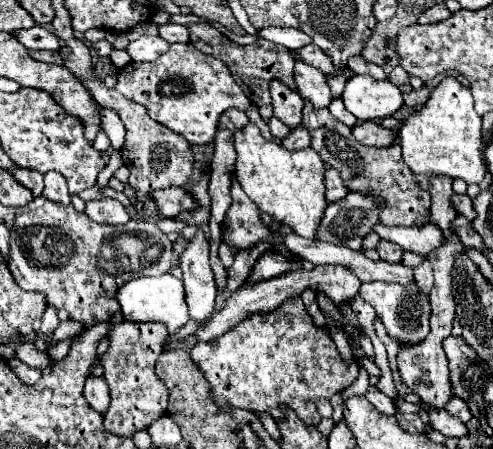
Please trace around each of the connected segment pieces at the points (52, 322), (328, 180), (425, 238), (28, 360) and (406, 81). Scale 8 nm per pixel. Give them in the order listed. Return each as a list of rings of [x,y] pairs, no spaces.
[[[48,306],[46,312],[44,312],[44,316],[42,316],[42,326],[40,326],[40,330],[38,330],[38,336],[48,344],[48,342],[50,342],[50,334],[52,334],[52,330],[54,330],[58,324],[60,324],[60,320],[58,320],[56,308]]]
[[[330,168],[330,170],[326,172],[324,186],[326,186],[326,200],[328,200],[328,204],[338,202],[338,200],[342,200],[342,198],[348,194],[348,190],[346,190],[340,174],[338,174],[334,168]]]
[[[378,222],[372,230],[382,240],[396,242],[400,244],[400,248],[416,252],[420,256],[426,256],[428,252],[444,244],[444,234],[440,234],[440,228],[436,228],[434,224],[424,224],[424,228],[388,228]]]
[[[24,342],[24,344],[20,344],[20,346],[16,348],[14,356],[16,356],[18,360],[22,360],[24,364],[32,366],[32,368],[40,368],[40,370],[42,370],[42,368],[50,366],[50,358],[48,358],[44,352],[36,350],[36,346],[34,346],[32,342]]]
[[[402,66],[394,68],[394,72],[388,74],[388,80],[390,80],[392,84],[396,84],[402,92],[410,92],[410,90],[412,90],[412,86],[410,86],[410,76],[406,74],[406,70],[404,70]]]

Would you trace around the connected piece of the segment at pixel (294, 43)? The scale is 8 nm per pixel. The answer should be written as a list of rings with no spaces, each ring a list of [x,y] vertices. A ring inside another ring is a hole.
[[[262,28],[256,32],[256,36],[276,42],[276,44],[282,44],[288,50],[298,50],[312,42],[310,36],[306,36],[302,30],[296,30],[296,28]]]

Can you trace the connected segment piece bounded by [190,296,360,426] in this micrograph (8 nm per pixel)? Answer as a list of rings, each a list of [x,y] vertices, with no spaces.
[[[300,296],[296,300],[284,302],[280,308],[276,308],[276,312],[270,312],[268,316],[248,316],[244,324],[238,324],[236,328],[232,328],[232,332],[226,332],[224,336],[220,336],[220,340],[198,342],[192,348],[190,356],[192,362],[200,368],[200,372],[204,372],[204,378],[210,384],[212,400],[216,400],[222,410],[244,408],[254,414],[264,412],[270,414],[276,422],[280,422],[284,420],[284,412],[280,408],[284,404],[286,408],[294,410],[296,416],[308,426],[318,426],[322,420],[316,410],[316,400],[332,398],[336,392],[354,384],[360,370],[360,364],[356,360],[342,360],[330,334],[314,324]]]

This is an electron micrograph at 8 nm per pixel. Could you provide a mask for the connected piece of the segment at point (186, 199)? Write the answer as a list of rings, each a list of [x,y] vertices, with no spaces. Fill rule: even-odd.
[[[164,188],[164,190],[156,190],[152,194],[154,202],[158,204],[158,210],[164,218],[174,220],[180,212],[184,210],[194,210],[196,208],[196,200],[190,192],[186,192],[184,188]]]

